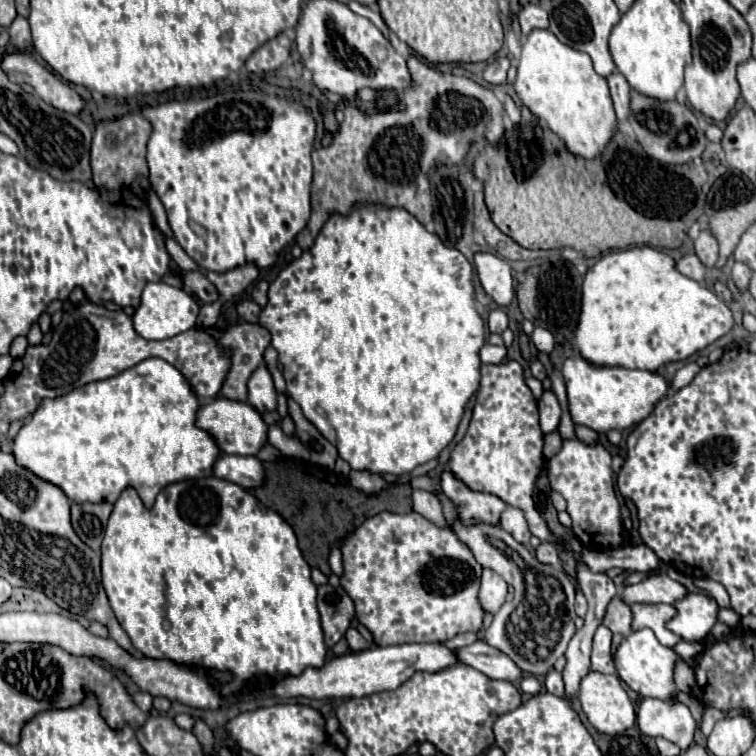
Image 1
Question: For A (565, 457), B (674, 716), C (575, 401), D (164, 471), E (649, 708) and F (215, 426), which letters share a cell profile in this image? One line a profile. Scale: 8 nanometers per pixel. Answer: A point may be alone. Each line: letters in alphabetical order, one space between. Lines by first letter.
A
B E
C
D
F

